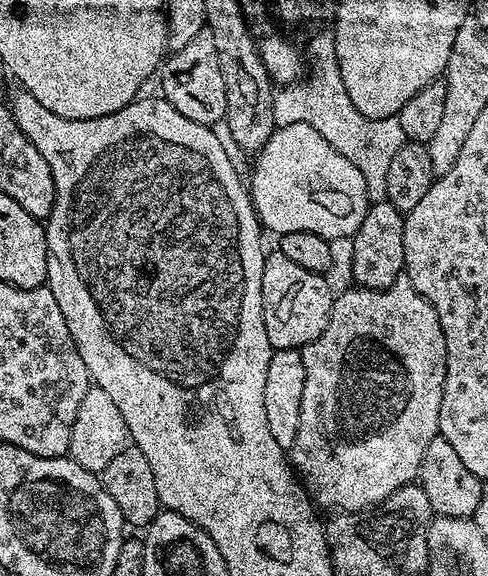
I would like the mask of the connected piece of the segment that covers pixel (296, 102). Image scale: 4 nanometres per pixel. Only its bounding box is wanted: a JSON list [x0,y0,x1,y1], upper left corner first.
[274,31,407,202]

